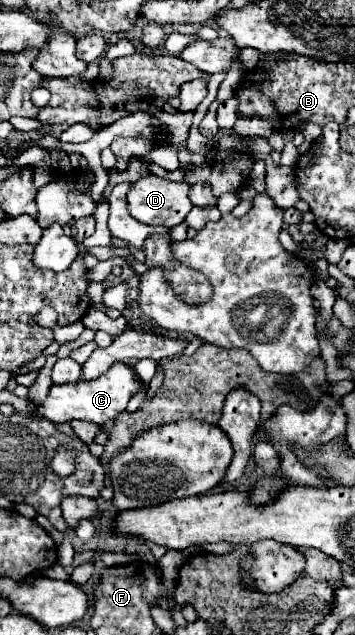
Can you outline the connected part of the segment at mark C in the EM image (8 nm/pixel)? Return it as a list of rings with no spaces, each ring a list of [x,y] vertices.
[[[116,362],[110,366],[108,372],[104,372],[96,380],[82,380],[76,384],[52,386],[48,398],[44,402],[36,402],[36,414],[44,414],[44,418],[52,422],[68,422],[72,418],[78,418],[78,420],[88,420],[92,424],[102,426],[106,422],[116,420],[116,416],[126,410],[128,400],[142,388],[146,388],[146,384],[140,380],[134,368],[128,364]]]

